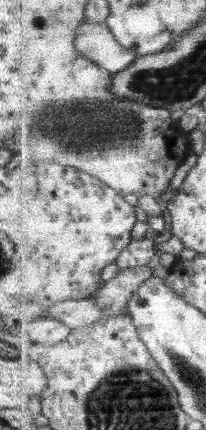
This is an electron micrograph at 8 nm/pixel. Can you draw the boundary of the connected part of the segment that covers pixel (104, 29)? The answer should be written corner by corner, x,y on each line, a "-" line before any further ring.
85,19
77,34
77,49
113,75
126,70
137,59
132,49
122,46
108,24

